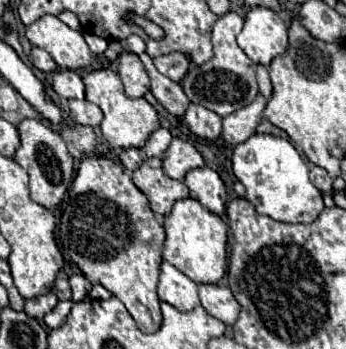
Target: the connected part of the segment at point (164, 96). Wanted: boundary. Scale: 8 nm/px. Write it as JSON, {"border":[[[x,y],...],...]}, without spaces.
{"border":[[[143,53],[143,55],[139,55],[139,57],[141,57],[141,61],[143,61],[143,65],[145,65],[145,69],[147,69],[149,77],[151,77],[151,93],[155,95],[155,99],[157,99],[169,113],[173,113],[173,115],[183,115],[185,109],[187,109],[187,105],[191,103],[191,101],[187,99],[187,95],[183,93],[183,87],[181,87],[179,83],[171,81],[169,77],[161,75],[161,73],[157,71],[157,67],[153,65],[153,59],[151,59],[147,53]]]}

